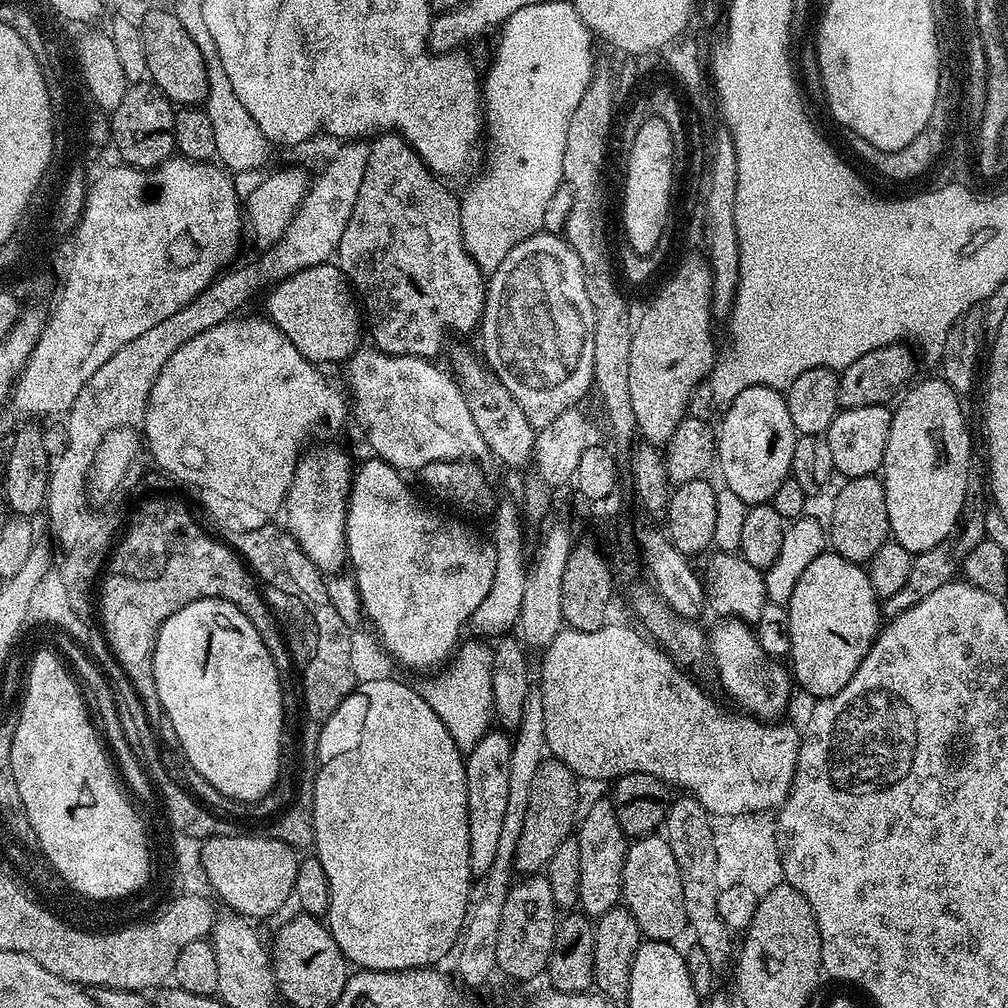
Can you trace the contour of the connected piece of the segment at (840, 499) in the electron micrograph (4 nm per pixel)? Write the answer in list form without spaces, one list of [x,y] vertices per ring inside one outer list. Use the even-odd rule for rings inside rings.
[[[879,475],[845,479],[842,490],[831,501],[830,507],[832,507],[832,521],[827,521],[826,536],[830,541],[831,551],[837,552],[842,558],[864,566],[874,558],[874,554],[878,554],[878,550],[882,550],[884,544],[889,543],[892,534],[890,514],[886,514],[886,490],[883,479]]]

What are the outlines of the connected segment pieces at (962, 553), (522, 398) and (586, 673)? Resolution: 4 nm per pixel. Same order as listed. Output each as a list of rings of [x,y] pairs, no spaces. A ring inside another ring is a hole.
[[[974,458],[968,466],[966,498],[962,506],[962,514],[958,518],[954,530],[950,534],[946,534],[946,538],[942,538],[942,542],[938,542],[938,546],[930,546],[930,550],[913,555],[910,574],[906,577],[902,590],[898,590],[898,594],[893,596],[883,597],[882,612],[885,617],[891,618],[910,610],[910,606],[918,606],[918,602],[922,602],[922,598],[926,598],[934,590],[938,590],[938,586],[946,586],[946,582],[957,579],[961,575],[966,562],[966,554],[970,554],[970,550],[974,550],[974,546],[978,546],[978,542],[982,542],[986,538],[984,533],[986,506],[984,503],[986,505],[989,503],[990,496],[986,491],[985,474],[985,461]]]
[[[541,230],[536,235],[518,242],[518,246],[514,246],[514,250],[510,250],[510,254],[506,254],[506,258],[502,258],[502,262],[491,272],[486,284],[484,314],[480,319],[479,336],[481,344],[479,347],[482,349],[485,364],[500,379],[502,386],[506,386],[506,390],[510,390],[510,394],[514,394],[518,406],[522,406],[522,414],[526,414],[526,418],[530,418],[533,428],[537,430],[545,428],[555,416],[562,414],[562,410],[577,407],[581,403],[579,400],[593,387],[594,306],[590,306],[590,294],[586,294],[586,278],[582,274],[582,262],[578,262],[578,254],[574,254],[574,250],[563,235]]]
[[[605,622],[598,630],[583,632],[577,628],[567,626],[560,629],[560,633],[543,649],[540,660],[540,681],[538,687],[542,694],[542,710],[546,714],[546,748],[555,759],[560,760],[577,777],[588,780],[608,780],[614,782],[620,776],[626,774],[650,774],[658,778],[663,784],[673,789],[682,788],[687,795],[692,796],[701,806],[715,816],[746,815],[748,813],[767,813],[770,809],[779,809],[784,799],[792,792],[792,783],[796,773],[798,762],[798,750],[800,749],[800,737],[802,735],[799,727],[792,724],[780,724],[781,722],[765,722],[753,715],[739,714],[731,716],[723,712],[694,681],[689,673],[681,668],[663,648],[657,646],[647,635],[641,634],[635,627],[627,628],[624,624],[612,624]]]

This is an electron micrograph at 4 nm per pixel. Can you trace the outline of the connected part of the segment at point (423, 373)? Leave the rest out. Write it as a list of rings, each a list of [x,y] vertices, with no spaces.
[[[372,346],[356,351],[346,367],[354,420],[356,416],[369,446],[376,451],[373,453],[392,468],[416,474],[434,462],[480,462],[489,455],[451,371],[443,372],[436,362],[422,356],[391,356]]]

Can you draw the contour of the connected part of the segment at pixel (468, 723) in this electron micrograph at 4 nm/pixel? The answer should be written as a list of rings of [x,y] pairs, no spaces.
[[[480,638],[465,639],[457,647],[444,670],[448,672],[441,671],[436,674],[441,674],[441,676],[426,681],[418,688],[420,695],[426,698],[426,702],[430,702],[430,710],[434,710],[434,714],[438,714],[438,718],[442,718],[442,726],[446,726],[446,730],[450,730],[450,738],[454,738],[454,742],[465,754],[472,751],[475,744],[490,731],[490,725],[494,720],[491,692],[493,649],[486,645],[488,644]]]

